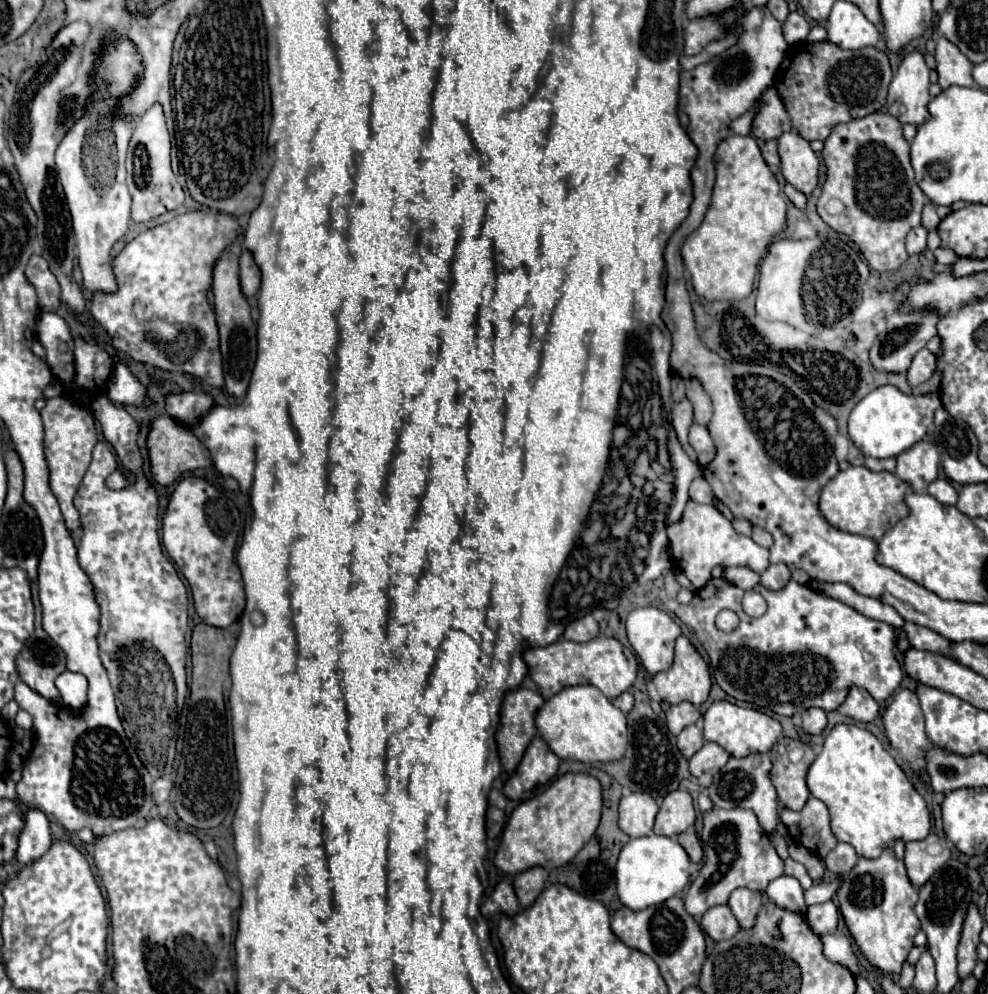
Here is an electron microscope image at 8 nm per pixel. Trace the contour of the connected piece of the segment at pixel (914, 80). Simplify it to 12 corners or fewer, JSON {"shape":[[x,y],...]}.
{"shape":[[908,53],[888,89],[888,113],[900,123],[928,117],[930,69]]}

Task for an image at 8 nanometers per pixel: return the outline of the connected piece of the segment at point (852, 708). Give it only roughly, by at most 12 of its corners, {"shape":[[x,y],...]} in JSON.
{"shape":[[852,687],[838,713],[860,723],[878,717],[878,703],[864,689]]}

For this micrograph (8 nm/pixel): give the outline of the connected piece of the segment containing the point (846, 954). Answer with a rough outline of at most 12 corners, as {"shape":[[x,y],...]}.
{"shape":[[818,935],[828,961],[854,977],[868,973],[844,935]]}

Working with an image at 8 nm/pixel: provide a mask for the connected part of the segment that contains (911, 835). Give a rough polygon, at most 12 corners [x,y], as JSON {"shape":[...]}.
{"shape":[[836,725],[810,795],[878,857],[930,833],[926,801],[866,729]]}

